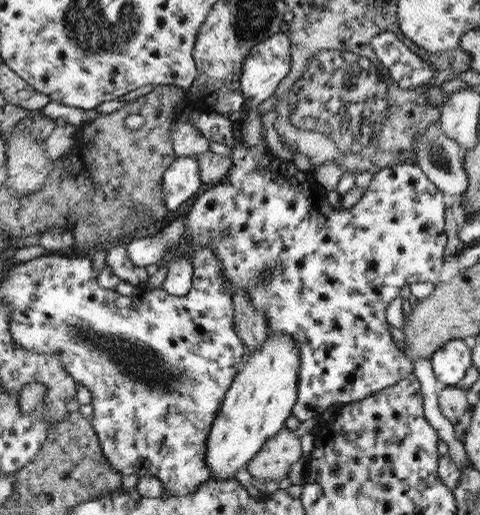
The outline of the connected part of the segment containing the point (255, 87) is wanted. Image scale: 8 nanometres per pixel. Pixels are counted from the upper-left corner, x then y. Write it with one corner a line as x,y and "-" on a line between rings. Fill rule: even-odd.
279,32
268,39
265,42
258,44
256,48
253,48
249,53
248,58
244,61
243,75
240,79
240,90
245,96
245,103
243,107
247,108
247,115
241,121
239,133
241,133
241,139
238,144
235,144
232,148
232,166
228,169
227,175
216,185
211,187
208,191
205,191
203,195
199,195
191,205
191,210
185,215
181,215
178,219
171,221
167,224
159,233
155,234
150,238
139,238
127,241
126,250
130,260
138,266
146,267
147,265
153,265
153,263
160,263
161,259
167,255
167,251
171,251
177,243
183,243
183,241
189,241
193,243
195,249
207,248
212,249
213,253
217,253
218,259
222,263
222,273
228,281
228,287
232,289
233,294
238,290
243,290
248,293
248,299
258,309
264,311
266,317
266,323
268,324
268,331
272,331
274,335
289,335
296,340
296,346
300,351
300,373
299,373
299,387
300,396
297,399
296,407
293,409
292,417
297,418
299,422
304,422
309,419
318,419
321,417
323,412
327,410
333,404
345,405
357,403
357,401
364,400
367,397
377,394
378,392
384,391
386,388
392,388
392,385
397,384
399,381
405,379
410,373
413,372
415,367
410,357
397,349
397,345
393,342
391,337
391,329
389,329
389,323
385,319
385,311
387,311
387,305
393,301
396,297
399,297
399,291
403,287
409,287
411,283
423,283
423,281
434,282
439,273
441,273
441,267
443,267
443,253
445,253
445,245
447,245
447,235
445,235
445,206
446,201
443,201
443,191
439,187
435,187
428,174
424,173
424,170
413,163
395,164
386,168
381,168
377,173
372,174
371,183
364,191
360,203
357,203
353,208
344,208
339,210
338,206
331,205
327,199
325,199
325,193
327,191
321,191
322,187
319,187
317,179
315,179
314,173
302,172
299,170
292,161
284,158
274,156
273,153
267,148
265,142
265,128
261,124
262,115
257,110
257,107
269,99
276,89
280,87
280,83
285,79
285,76
291,70
292,67
292,55
291,46
292,41
289,41
290,37
285,32
-
268,271
266,278
262,281
262,284
255,281
255,277
258,277
260,273

